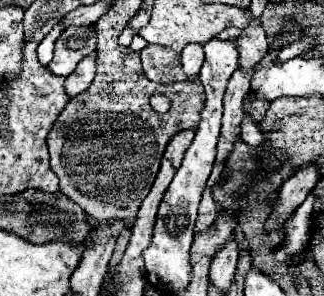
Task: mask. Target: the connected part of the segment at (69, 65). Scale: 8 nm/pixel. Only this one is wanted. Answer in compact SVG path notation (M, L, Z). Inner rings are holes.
M67 27L55 43L55 57L49 69L55 75L67 77L75 71L77 63L97 49L95 27Z

